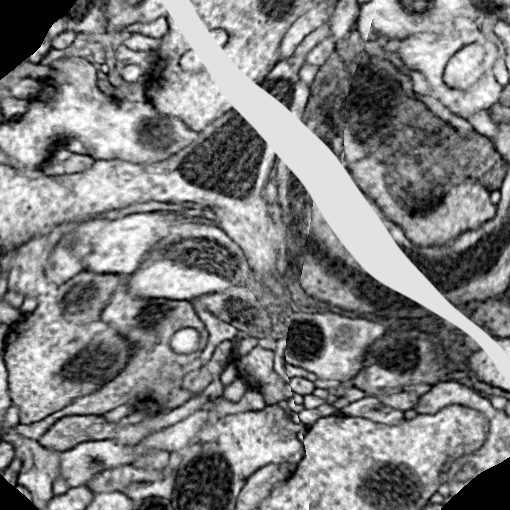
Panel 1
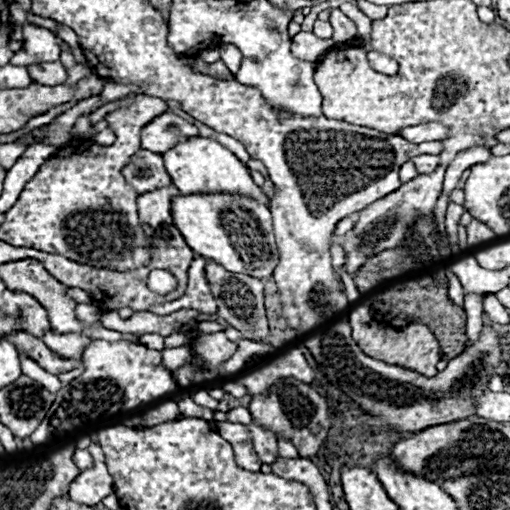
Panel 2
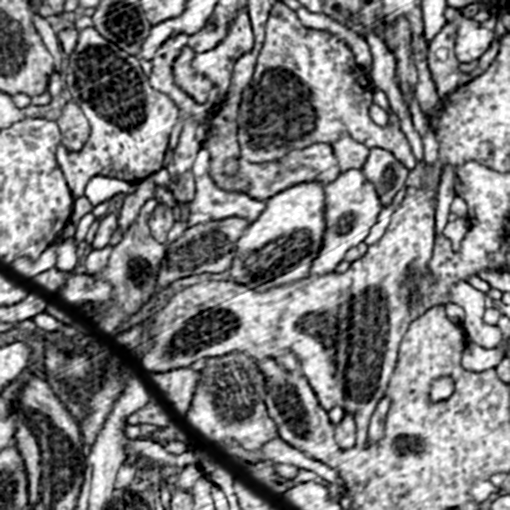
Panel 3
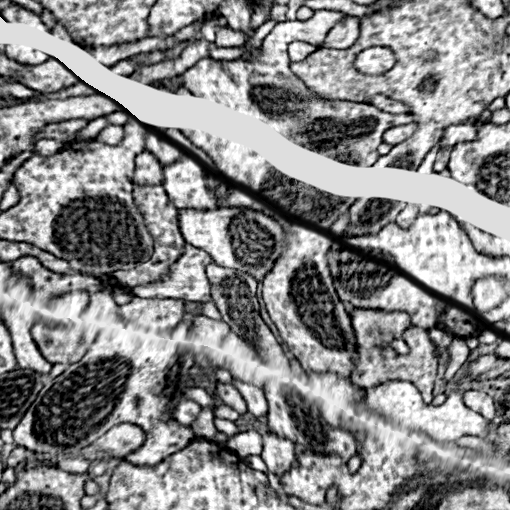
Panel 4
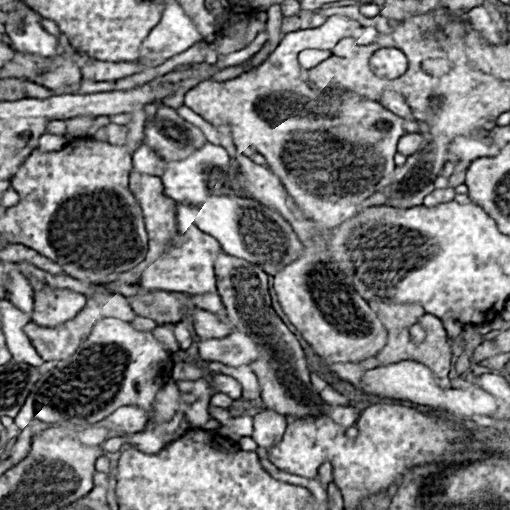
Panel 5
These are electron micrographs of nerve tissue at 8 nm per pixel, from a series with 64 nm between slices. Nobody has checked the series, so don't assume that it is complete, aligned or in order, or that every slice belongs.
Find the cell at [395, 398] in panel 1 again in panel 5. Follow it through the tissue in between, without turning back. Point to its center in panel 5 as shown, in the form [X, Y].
[270, 426]

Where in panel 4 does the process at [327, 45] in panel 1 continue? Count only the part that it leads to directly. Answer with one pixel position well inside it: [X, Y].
[399, 134]

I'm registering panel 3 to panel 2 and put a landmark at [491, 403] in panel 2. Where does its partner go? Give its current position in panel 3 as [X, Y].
[102, 478]

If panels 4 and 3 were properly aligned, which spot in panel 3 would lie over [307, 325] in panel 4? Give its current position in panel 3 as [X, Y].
[174, 330]

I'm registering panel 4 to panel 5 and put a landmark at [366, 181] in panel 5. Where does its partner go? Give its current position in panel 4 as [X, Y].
[341, 203]

